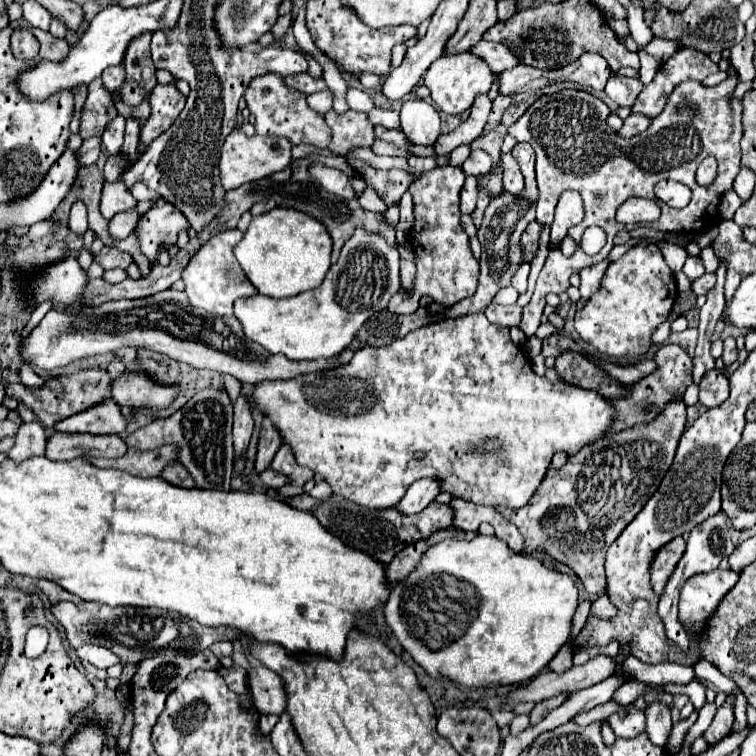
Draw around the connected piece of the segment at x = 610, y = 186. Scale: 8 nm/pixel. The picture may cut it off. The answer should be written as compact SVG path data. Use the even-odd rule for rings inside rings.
M730 68L730 78L714 88L708 88L708 86L700 86L698 82L694 80L688 80L688 82L680 82L674 92L670 94L670 100L666 104L666 108L662 110L662 114L658 114L654 118L654 122L650 124L650 128L638 136L632 136L632 138L624 138L620 136L618 132L610 130L610 126L606 126L606 118L612 114L610 108L600 100L596 98L594 94L590 92L584 92L584 90L560 90L560 92L554 92L554 94L544 94L540 96L510 128L508 128L508 134L516 138L516 142L528 142L534 152L536 152L536 182L538 182L538 199L536 202L536 220L541 224L551 225L554 220L554 208L558 204L560 194L564 190L578 190L582 200L584 200L584 220L576 226L572 226L568 230L568 235L572 236L574 242L580 242L582 238L582 232L596 224L600 228L604 228L606 236L608 236L608 242L606 246L596 254L596 256L588 256L586 252L582 252L580 248L572 254L572 256L564 256L562 253L549 253L538 276L538 282L536 282L536 290L534 290L534 296L532 300L524 306L524 312L522 312L522 322L520 322L520 328L526 336L534 336L536 334L536 328L540 326L540 318L542 318L542 310L546 306L546 294L548 292L566 292L568 286L570 286L570 276L574 272L580 272L582 268L586 266L592 266L592 264L598 264L602 262L608 252L612 250L612 240L616 236L618 230L624 228L624 224L618 224L616 222L616 210L618 206L630 198L630 196L642 196L642 198L650 198L654 200L660 208L662 208L662 216L656 220L656 222L650 222L648 226L652 228L658 228L658 230L664 230L664 232L670 232L670 234L694 234L694 232L700 232L702 228L706 228L706 224L714 224L718 222L718 210L720 210L720 202L722 202L722 196L732 188L732 182L740 170L740 136L742 136L742 122L740 122L740 116L742 116L742 104L740 100L734 98L734 106L732 106L732 90L736 88L738 84L738 74L734 68ZM706 156L716 156L718 160L718 176L714 180L712 186L708 188L702 188L696 184L694 180L694 174L696 174L696 168L698 164L706 158ZM662 178L672 178L672 180L678 180L682 184L688 184L690 190L692 190L692 200L686 208L670 208L666 206L664 202L660 202L656 196L654 196L654 184ZM596 194L600 194L604 200L602 202L596 202Z

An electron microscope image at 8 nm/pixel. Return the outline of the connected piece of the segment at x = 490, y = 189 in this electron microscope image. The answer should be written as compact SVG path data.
M498 162L494 172L488 172L482 178L478 178L478 186L486 188L486 194L488 194L490 200L494 200L494 196L502 194L504 192L504 186L502 186L502 164Z

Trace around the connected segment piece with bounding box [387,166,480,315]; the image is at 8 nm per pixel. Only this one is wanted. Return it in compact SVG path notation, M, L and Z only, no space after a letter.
M436 166L428 172L422 172L420 178L416 178L410 184L410 194L414 198L414 228L410 230L412 236L412 244L414 244L414 254L416 254L416 286L414 292L410 292L410 296L406 296L404 288L390 300L388 304L388 312L392 315L412 314L419 308L419 301L421 297L426 294L430 296L434 302L450 308L456 302L460 302L462 298L470 298L478 286L478 274L480 274L480 266L478 260L474 258L472 250L470 250L470 242L468 242L468 234L462 230L460 224L460 208L458 208L458 196L464 184L464 172L460 168L454 166Z

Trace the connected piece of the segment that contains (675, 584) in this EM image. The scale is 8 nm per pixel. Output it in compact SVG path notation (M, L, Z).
M722 510L692 528L688 544L686 544L686 552L682 554L680 562L676 564L674 574L668 578L668 582L664 586L664 592L662 592L662 598L660 598L660 606L658 606L658 614L666 624L666 636L676 646L680 646L682 650L686 650L688 638L686 638L686 632L682 630L682 624L678 622L678 592L680 592L682 584L686 582L686 578L690 578L694 574L700 574L700 572L712 572L714 568L718 568L722 558L732 554L732 550L734 550L734 544L730 540L730 526L728 526L728 518L726 518L726 514L722 514Z

